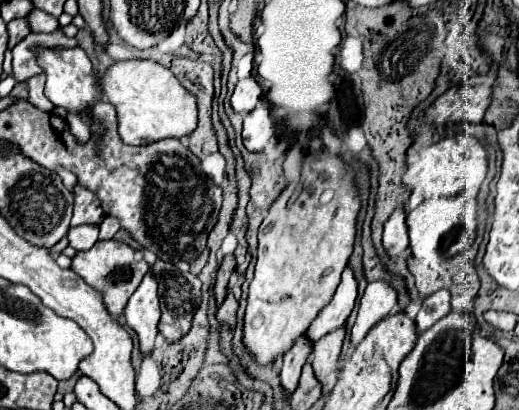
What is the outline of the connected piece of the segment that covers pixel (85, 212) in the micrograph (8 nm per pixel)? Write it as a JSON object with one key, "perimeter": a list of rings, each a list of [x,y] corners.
{"perimeter":[[[74,185],[72,193],[74,193],[74,215],[70,227],[100,225],[102,219],[106,217],[104,209],[100,207],[100,199],[96,199],[96,195],[86,187],[78,187],[78,185]]]}

